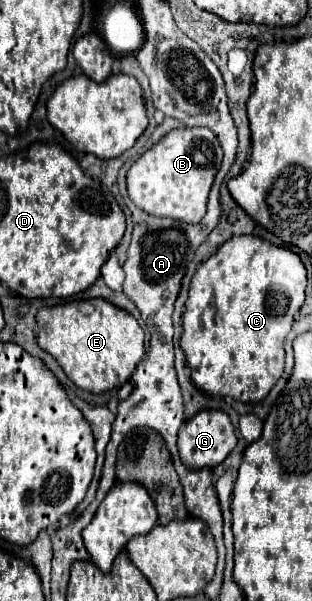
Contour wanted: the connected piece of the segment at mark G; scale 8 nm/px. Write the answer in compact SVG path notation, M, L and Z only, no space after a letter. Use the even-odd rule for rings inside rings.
M202 410L190 420L184 422L178 434L178 452L184 462L184 466L192 470L202 470L202 468L214 468L226 460L226 456L234 450L236 446L236 434L234 426L228 418L226 412L222 410Z

